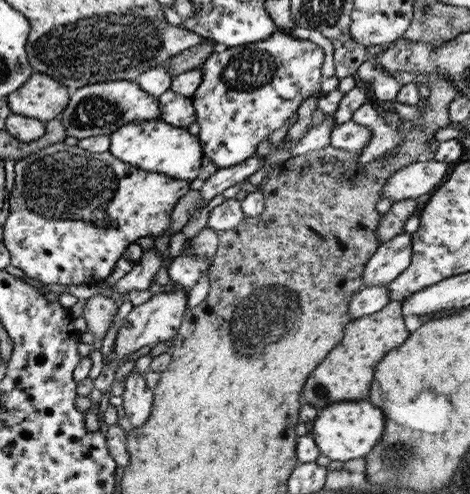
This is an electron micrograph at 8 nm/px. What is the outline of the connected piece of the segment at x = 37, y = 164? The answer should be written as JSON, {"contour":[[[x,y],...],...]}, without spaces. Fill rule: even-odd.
{"contour":[[[58,142],[46,146],[37,152],[30,153],[22,159],[15,162],[15,181],[10,192],[10,216],[5,221],[3,238],[6,248],[11,256],[12,266],[20,268],[26,276],[47,284],[62,284],[68,285],[93,285],[104,281],[116,268],[116,262],[122,256],[122,253],[128,248],[131,243],[136,243],[136,240],[141,236],[151,235],[154,240],[164,233],[166,226],[170,224],[170,212],[174,208],[174,204],[188,192],[188,180],[178,180],[172,176],[166,176],[163,173],[148,172],[146,169],[136,168],[128,164],[127,161],[120,160],[112,153],[92,153],[83,150],[77,146],[67,146],[64,142]]]}

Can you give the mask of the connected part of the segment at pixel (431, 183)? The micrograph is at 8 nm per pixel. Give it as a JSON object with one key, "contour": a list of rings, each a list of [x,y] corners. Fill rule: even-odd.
{"contour":[[[421,159],[404,168],[398,168],[380,192],[380,198],[390,197],[395,202],[416,199],[422,194],[436,192],[454,165],[438,162],[436,159]]]}

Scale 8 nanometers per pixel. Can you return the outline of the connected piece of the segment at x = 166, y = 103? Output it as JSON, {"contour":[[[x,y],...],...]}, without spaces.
{"contour":[[[168,90],[159,97],[159,100],[163,111],[161,119],[166,123],[177,128],[187,128],[196,122],[197,117],[191,97]]]}

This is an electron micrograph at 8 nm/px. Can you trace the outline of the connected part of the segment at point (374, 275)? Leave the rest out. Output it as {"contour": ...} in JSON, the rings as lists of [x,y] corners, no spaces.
{"contour":[[[402,231],[392,240],[382,243],[363,272],[364,286],[390,283],[404,272],[412,260],[411,241],[412,233]]]}

